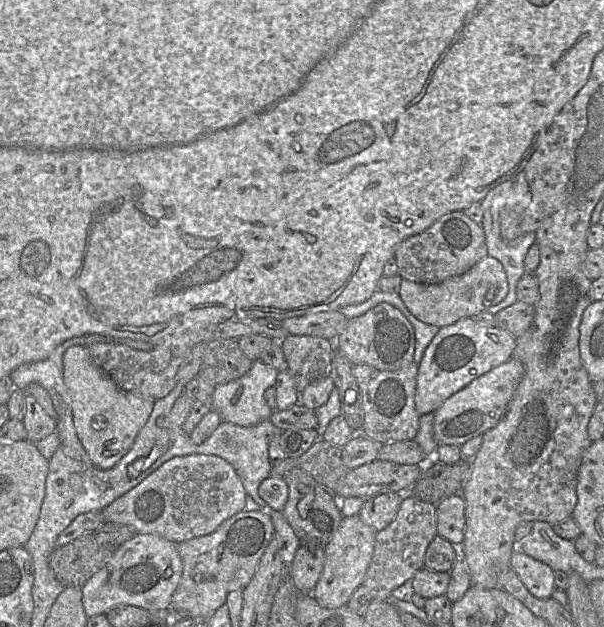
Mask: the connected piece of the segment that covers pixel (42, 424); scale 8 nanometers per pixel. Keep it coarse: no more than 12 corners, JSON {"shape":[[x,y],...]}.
{"shape":[[24,395],[26,440],[37,442],[56,430],[56,421],[36,399]]}

